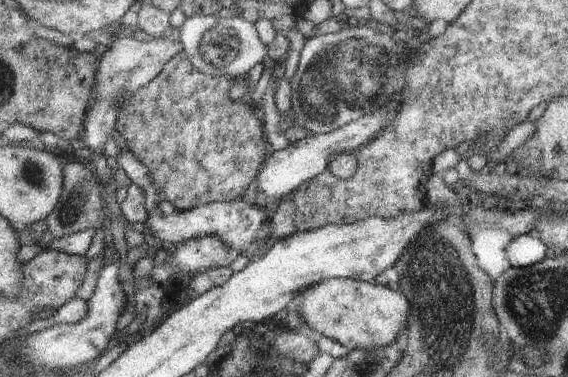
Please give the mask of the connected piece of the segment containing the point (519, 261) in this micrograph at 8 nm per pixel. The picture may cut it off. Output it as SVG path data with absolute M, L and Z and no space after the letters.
M530 233L516 237L514 242L507 246L507 255L513 267L529 267L538 264L548 258L549 252L549 246L546 246L546 243L536 234Z

